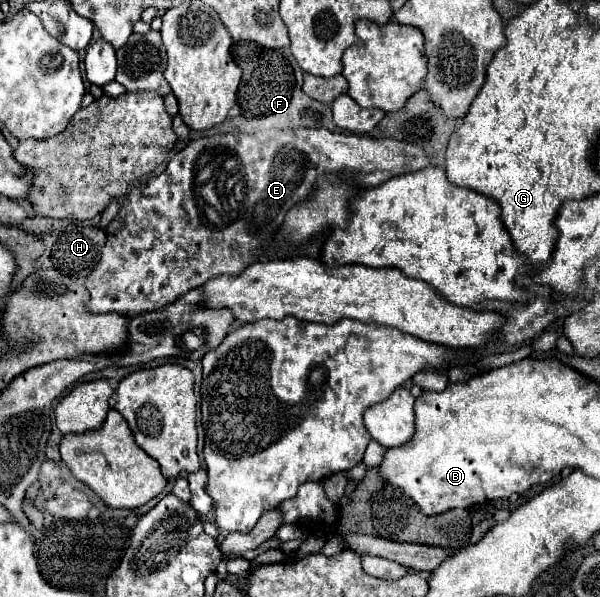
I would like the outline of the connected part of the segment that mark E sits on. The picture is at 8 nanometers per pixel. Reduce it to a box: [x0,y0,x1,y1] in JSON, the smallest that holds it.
[84,129,432,319]

